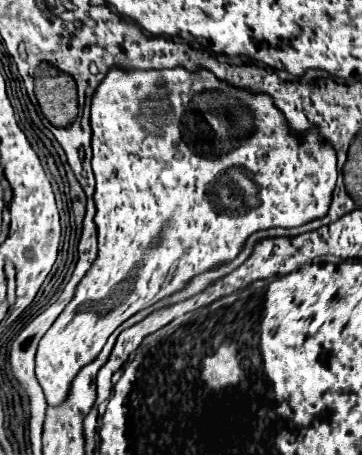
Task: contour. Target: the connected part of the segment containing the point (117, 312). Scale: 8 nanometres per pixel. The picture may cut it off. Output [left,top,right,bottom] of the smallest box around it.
[36,67,338,407]

